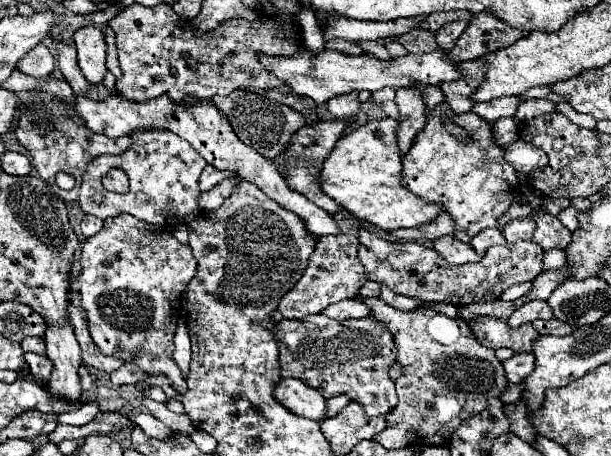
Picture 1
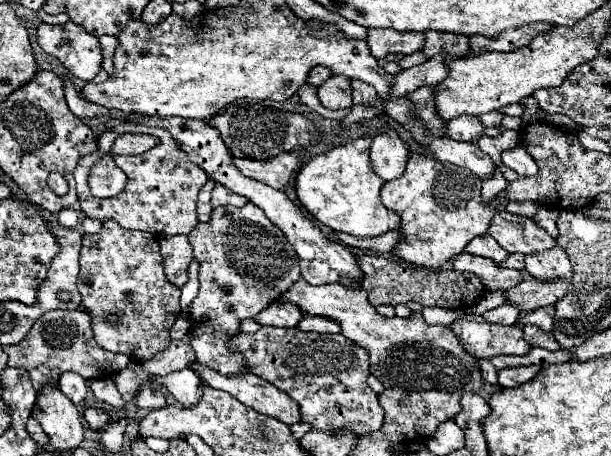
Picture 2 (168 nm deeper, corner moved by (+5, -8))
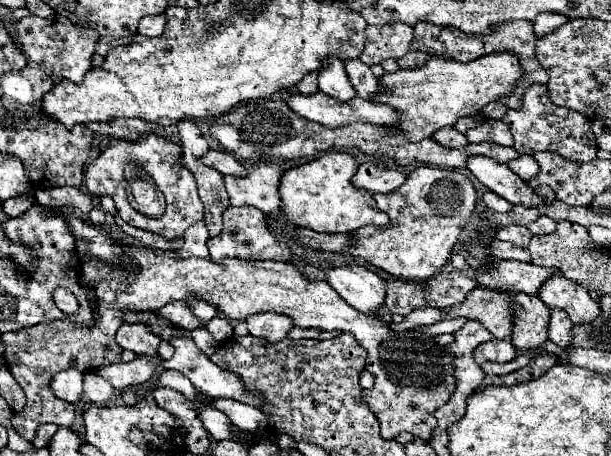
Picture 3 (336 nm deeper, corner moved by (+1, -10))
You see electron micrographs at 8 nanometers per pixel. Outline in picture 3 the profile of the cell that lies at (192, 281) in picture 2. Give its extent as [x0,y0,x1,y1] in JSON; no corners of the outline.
[174,222,208,258]

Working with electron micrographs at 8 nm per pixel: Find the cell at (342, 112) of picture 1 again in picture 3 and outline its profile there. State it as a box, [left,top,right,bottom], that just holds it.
[318,56,356,102]

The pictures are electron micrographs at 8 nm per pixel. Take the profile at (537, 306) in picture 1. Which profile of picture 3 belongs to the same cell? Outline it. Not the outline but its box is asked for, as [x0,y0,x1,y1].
[548,310,572,348]

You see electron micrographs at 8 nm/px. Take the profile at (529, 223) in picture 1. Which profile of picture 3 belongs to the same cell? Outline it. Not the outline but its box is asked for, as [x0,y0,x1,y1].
[498,226,532,248]

